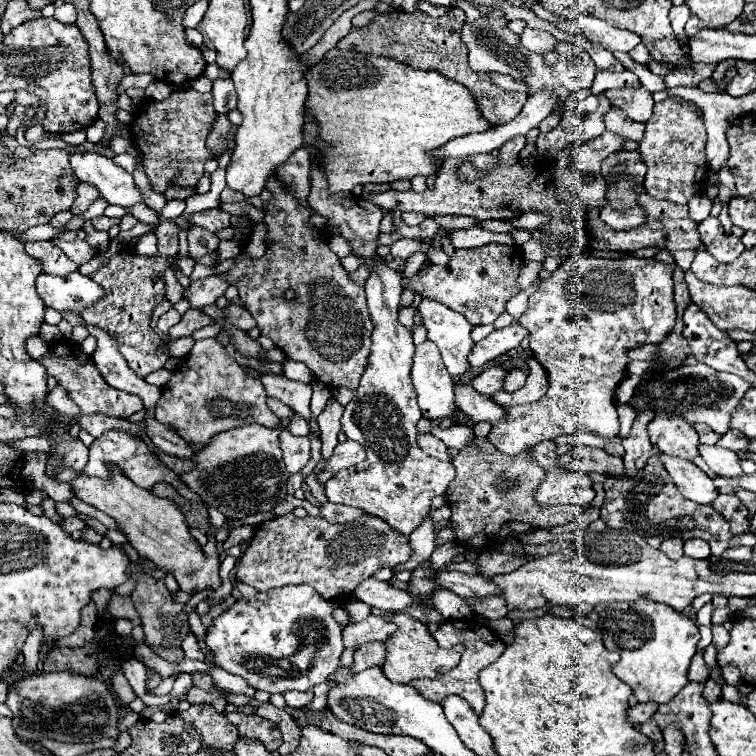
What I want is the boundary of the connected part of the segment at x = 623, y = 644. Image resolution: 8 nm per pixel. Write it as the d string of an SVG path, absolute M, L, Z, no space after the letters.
M648 600L610 604L598 628L606 646L620 654L620 662L612 666L614 674L634 688L638 702L666 704L688 684L688 668L700 634L696 624L682 618L674 608Z

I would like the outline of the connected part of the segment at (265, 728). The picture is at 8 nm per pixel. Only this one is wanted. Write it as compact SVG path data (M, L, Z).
M230 712L226 714L226 718L238 728L240 738L246 740L258 740L262 744L266 744L266 750L274 752L278 750L278 746L282 744L282 734L278 730L278 726L266 718L260 716L246 716L246 714L238 714L238 712Z

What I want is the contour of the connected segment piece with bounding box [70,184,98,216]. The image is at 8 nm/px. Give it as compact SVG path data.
M80 184L80 186L76 188L76 200L74 200L72 208L70 208L72 216L82 216L82 214L86 212L86 208L88 208L96 198L98 198L98 192L94 192L94 188L90 188L88 184Z

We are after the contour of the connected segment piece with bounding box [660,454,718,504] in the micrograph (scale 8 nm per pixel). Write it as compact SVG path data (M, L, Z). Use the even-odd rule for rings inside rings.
M660 454L662 464L670 472L674 484L678 486L680 494L688 500L694 500L698 504L712 504L718 496L718 488L714 486L712 478L704 474L694 462L690 460L676 460L674 456Z

